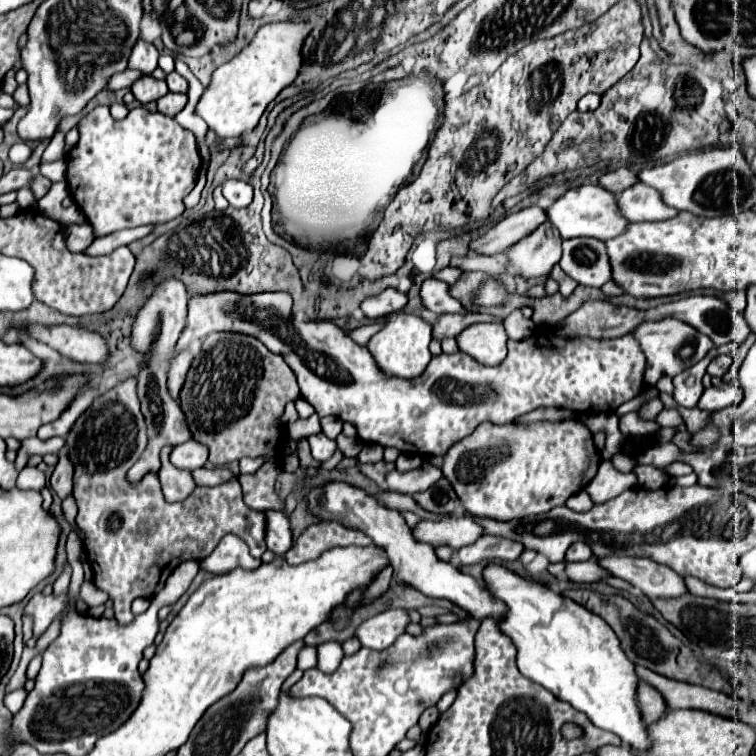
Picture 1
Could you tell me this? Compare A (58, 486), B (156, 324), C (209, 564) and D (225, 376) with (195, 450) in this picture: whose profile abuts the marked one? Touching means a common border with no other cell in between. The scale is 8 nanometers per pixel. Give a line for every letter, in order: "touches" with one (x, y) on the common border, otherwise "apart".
A: apart
B: touches (184, 441)
C: apart
D: touches (205, 447)

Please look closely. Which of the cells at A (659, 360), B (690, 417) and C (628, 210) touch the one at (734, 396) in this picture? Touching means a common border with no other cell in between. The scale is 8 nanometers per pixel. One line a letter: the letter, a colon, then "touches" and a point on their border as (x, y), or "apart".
A: apart
B: touches (703, 409)
C: apart

